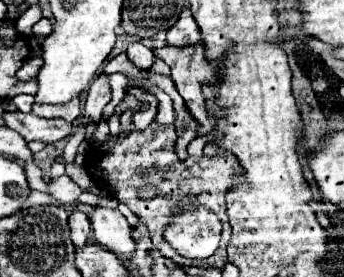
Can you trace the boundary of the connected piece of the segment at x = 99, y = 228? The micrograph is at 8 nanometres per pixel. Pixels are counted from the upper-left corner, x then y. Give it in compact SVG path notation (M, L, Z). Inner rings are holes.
M94 208L90 212L94 238L116 256L130 254L136 248L136 242L130 238L130 224L120 210L112 208Z

